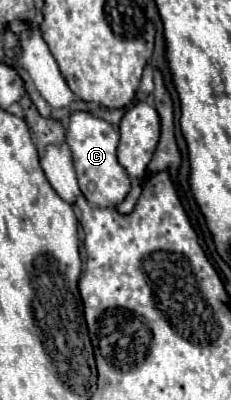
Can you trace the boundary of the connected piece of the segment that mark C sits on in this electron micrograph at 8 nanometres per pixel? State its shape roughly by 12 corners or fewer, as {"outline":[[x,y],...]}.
{"outline":[[71,114],[67,144],[91,204],[119,206],[131,180],[117,160],[119,132]]}

